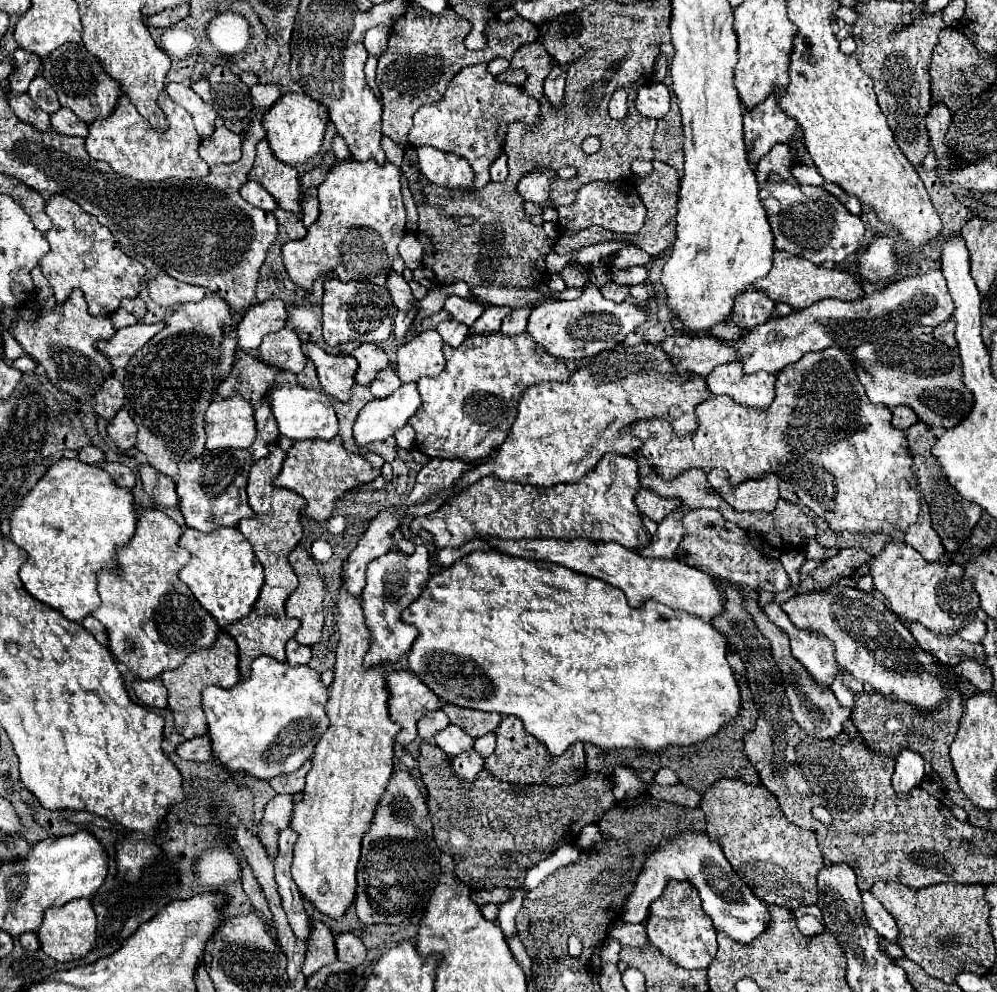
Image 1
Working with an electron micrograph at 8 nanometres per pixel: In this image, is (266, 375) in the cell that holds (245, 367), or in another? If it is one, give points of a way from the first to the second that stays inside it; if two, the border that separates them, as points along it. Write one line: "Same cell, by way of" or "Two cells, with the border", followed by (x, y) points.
Same cell, by way of (256, 370)

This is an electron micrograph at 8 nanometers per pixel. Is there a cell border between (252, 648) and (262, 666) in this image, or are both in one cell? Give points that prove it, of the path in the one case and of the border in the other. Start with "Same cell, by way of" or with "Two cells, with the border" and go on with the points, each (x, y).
Two cells, with the border (242, 680), (250, 677), (251, 663), (261, 655), (272, 657), (278, 662), (286, 662)

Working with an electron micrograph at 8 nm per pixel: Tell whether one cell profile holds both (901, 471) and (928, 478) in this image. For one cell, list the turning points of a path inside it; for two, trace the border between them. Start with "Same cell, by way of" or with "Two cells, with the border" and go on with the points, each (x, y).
Two cells, with the border (906, 430), (906, 438), (913, 458), (912, 470), (917, 476), (921, 493), (929, 506), (933, 529), (941, 538), (943, 547), (951, 555)

